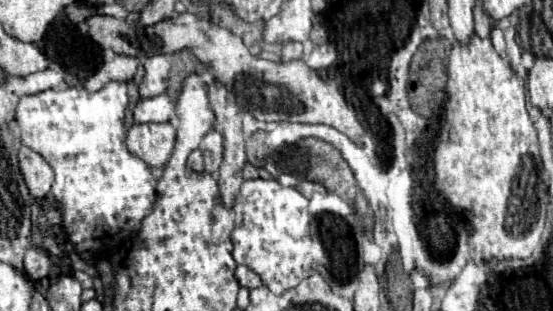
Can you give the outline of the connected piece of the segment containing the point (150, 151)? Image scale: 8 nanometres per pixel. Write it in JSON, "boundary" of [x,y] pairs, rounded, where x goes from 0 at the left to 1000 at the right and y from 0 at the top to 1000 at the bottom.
{"boundary":[[[241,399],[226,450],[233,489],[269,534],[298,534],[316,469],[316,412],[298,399]]]}

